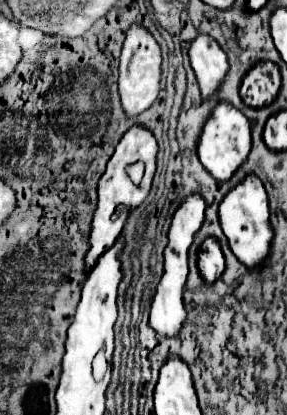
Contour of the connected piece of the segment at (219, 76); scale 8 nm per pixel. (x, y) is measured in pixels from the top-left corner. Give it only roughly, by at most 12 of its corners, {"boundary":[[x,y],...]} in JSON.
{"boundary":[[197,36],[189,60],[201,98],[219,92],[227,54],[211,36]]}

